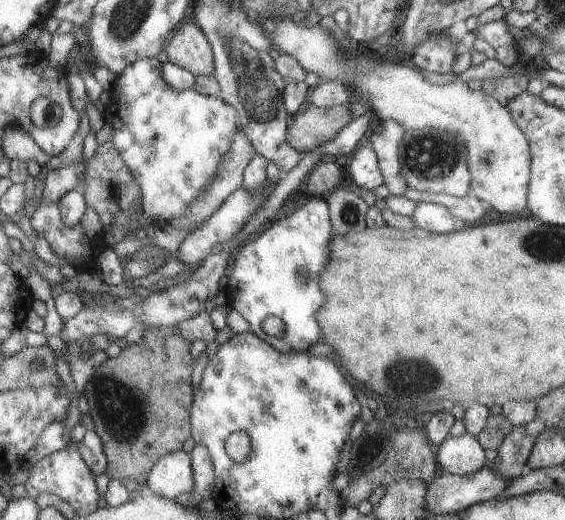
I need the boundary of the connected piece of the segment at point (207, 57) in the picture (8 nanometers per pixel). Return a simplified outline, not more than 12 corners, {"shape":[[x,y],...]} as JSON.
{"shape":[[194,21],[180,25],[165,51],[197,77],[214,72],[210,41]]}

